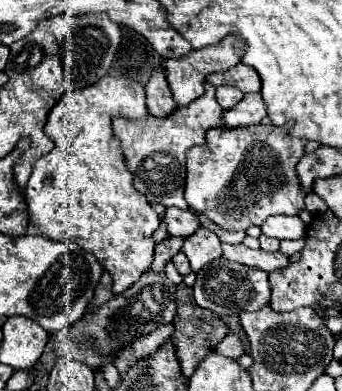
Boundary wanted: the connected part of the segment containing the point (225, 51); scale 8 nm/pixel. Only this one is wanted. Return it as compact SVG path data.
M227 35L221 43L217 45L211 45L211 47L205 47L205 49L199 49L199 51L191 51L187 53L185 57L179 57L179 59L167 59L163 69L165 69L165 75L167 75L167 83L171 87L171 93L173 93L173 101L177 103L177 107L185 107L189 105L193 99L201 97L203 93L203 85L205 85L205 77L209 73L215 73L215 71L225 71L233 65L237 65L241 61L241 53L245 51L245 45L241 39L237 39L235 35Z

